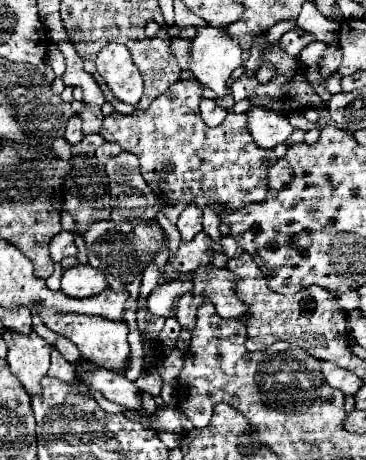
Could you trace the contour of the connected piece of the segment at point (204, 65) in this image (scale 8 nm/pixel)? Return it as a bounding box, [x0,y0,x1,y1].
[189,28,243,98]

